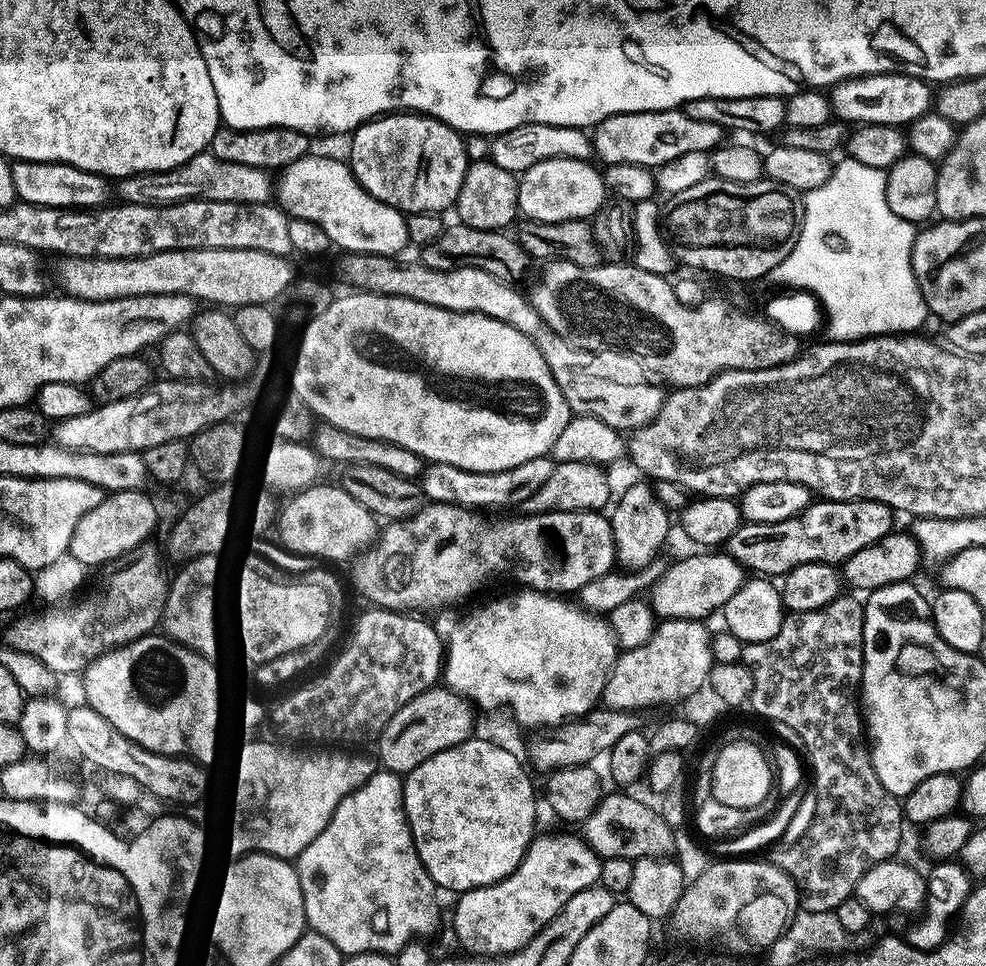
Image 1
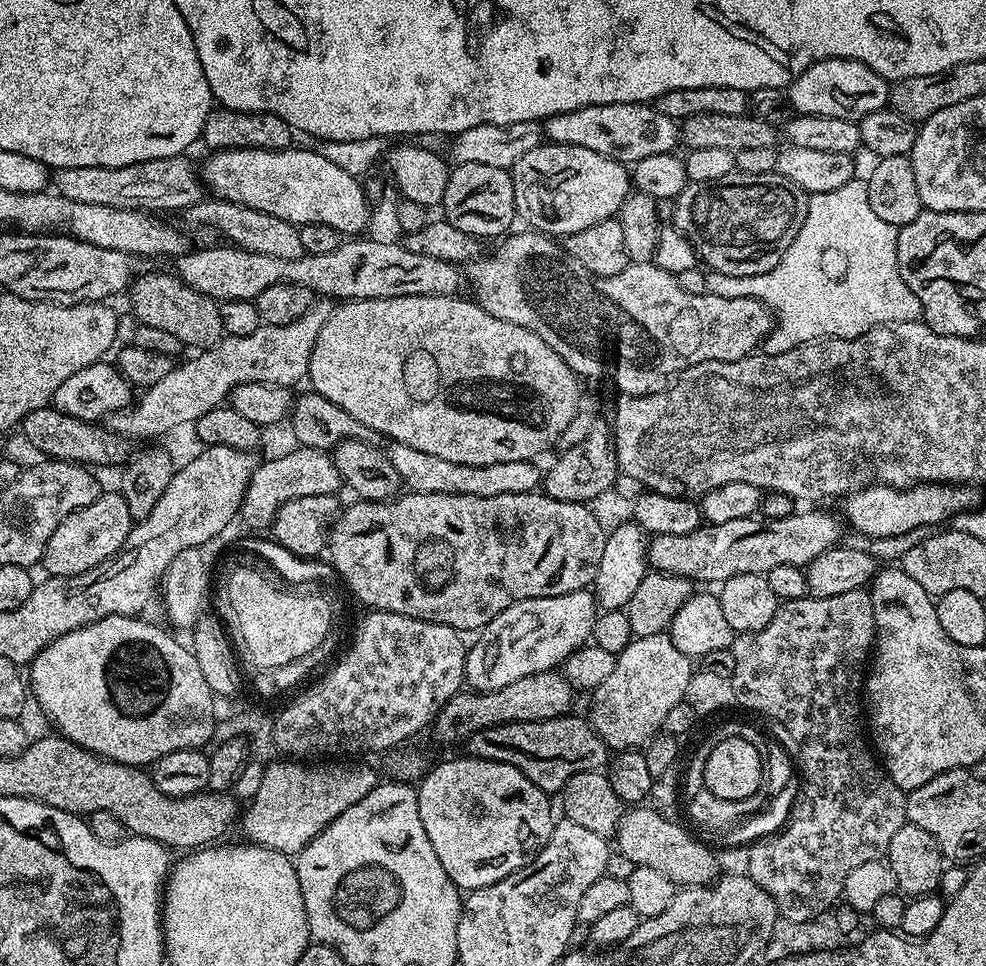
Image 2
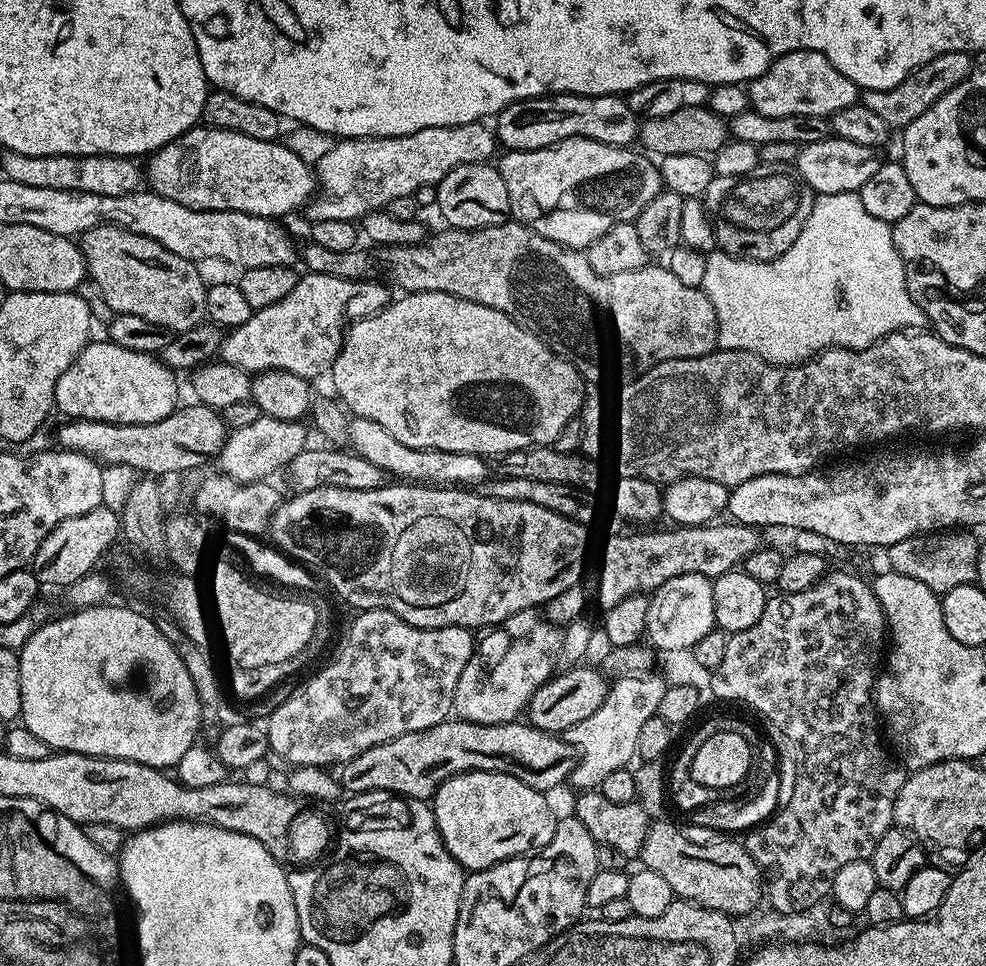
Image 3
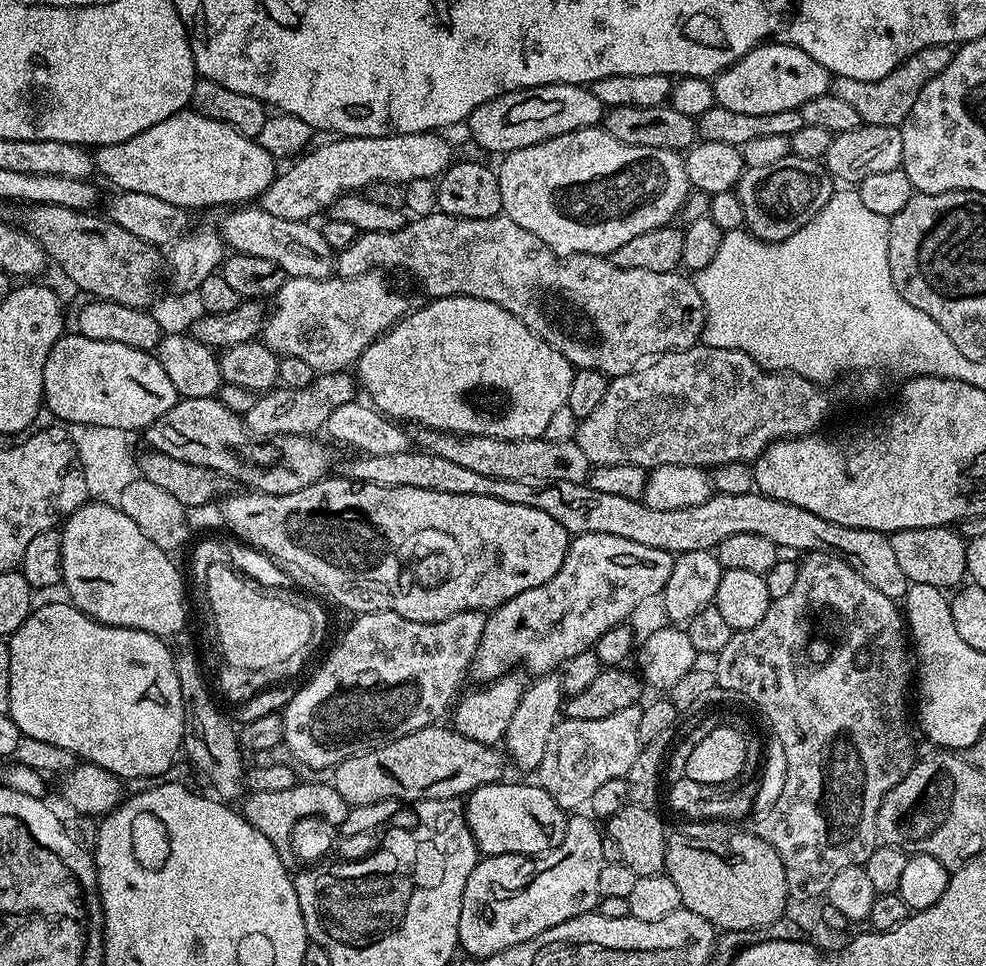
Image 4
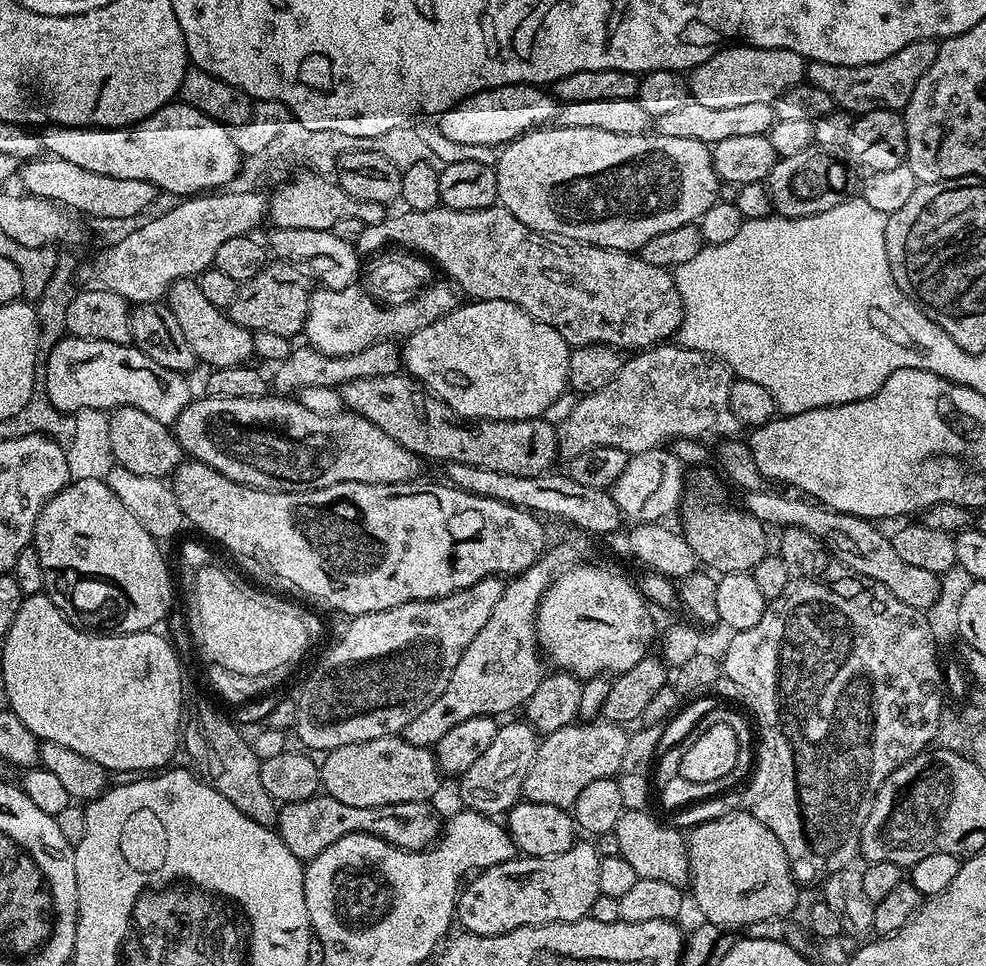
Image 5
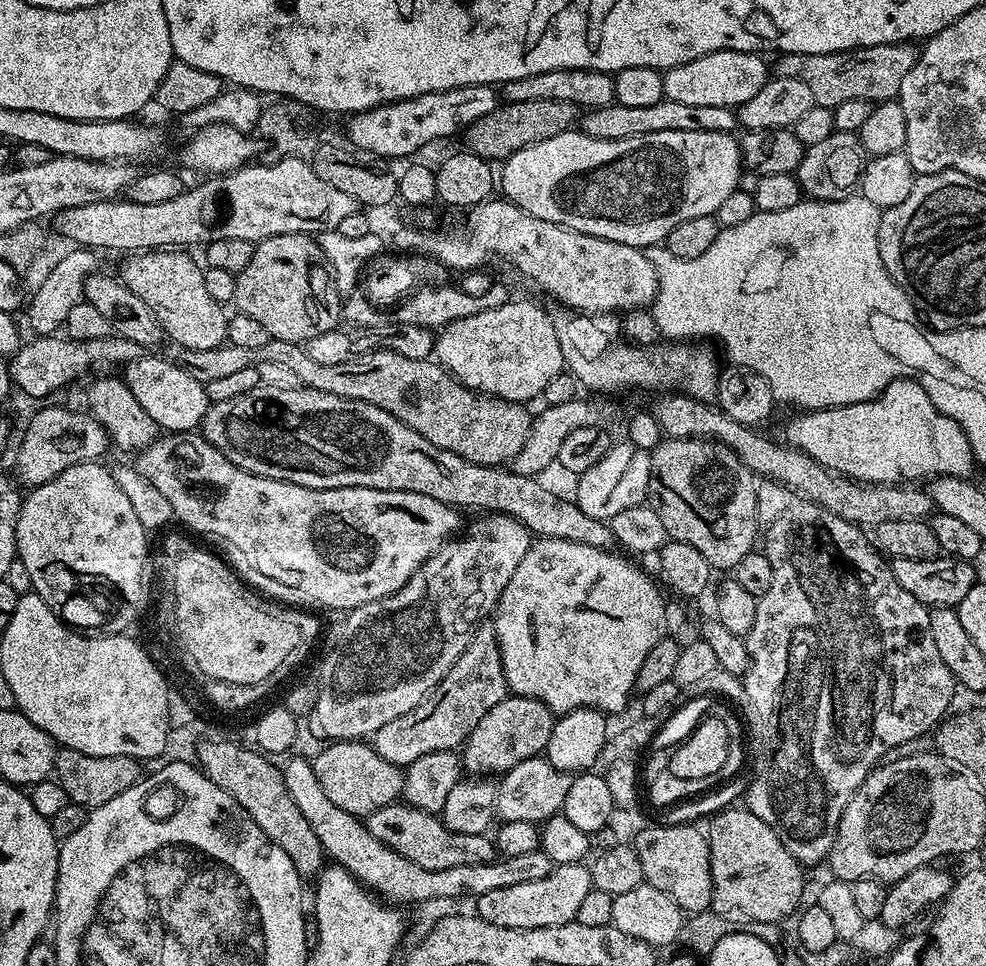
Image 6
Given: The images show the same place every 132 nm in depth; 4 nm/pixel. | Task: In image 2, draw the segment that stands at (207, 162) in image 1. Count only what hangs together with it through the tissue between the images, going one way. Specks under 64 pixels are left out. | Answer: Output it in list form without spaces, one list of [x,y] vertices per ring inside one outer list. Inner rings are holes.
[[[181,154],[170,158],[154,158],[150,162],[134,162],[130,166],[57,168],[54,172],[54,188],[61,196],[74,202],[86,202],[90,206],[138,208],[155,210],[160,214],[164,214],[164,211],[180,214],[190,206],[201,203],[206,196],[201,173],[188,158]]]

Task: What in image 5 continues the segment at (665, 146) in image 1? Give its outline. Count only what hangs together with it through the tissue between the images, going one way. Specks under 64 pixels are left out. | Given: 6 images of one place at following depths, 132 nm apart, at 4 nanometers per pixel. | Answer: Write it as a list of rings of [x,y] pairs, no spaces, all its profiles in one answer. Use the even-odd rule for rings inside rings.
[[[503,84],[487,92],[475,92],[450,110],[441,112],[438,125],[451,141],[499,149],[519,136],[551,125],[557,116],[558,101],[551,91],[535,84]]]

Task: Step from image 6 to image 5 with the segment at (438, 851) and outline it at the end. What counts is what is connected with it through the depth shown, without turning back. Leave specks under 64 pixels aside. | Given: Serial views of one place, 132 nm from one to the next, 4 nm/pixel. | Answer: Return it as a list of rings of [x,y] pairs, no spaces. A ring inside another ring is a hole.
[[[317,794],[309,800],[287,802],[277,811],[274,823],[275,831],[279,832],[282,842],[290,846],[290,854],[294,854],[302,862],[313,860],[326,846],[338,842],[346,834],[375,834],[386,842],[411,852],[422,848],[430,848],[439,841],[442,835],[441,817],[436,817],[431,803],[402,802],[377,808],[362,806],[346,806],[346,802],[338,802],[338,798],[327,794]]]

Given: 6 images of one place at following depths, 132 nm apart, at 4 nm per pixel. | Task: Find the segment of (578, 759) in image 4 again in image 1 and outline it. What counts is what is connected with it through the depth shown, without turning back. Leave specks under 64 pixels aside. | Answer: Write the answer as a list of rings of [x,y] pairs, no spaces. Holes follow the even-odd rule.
[[[666,620],[657,627],[650,642],[616,657],[610,675],[604,681],[603,703],[609,709],[635,713],[655,704],[679,705],[708,678],[713,661],[707,623],[699,620]]]

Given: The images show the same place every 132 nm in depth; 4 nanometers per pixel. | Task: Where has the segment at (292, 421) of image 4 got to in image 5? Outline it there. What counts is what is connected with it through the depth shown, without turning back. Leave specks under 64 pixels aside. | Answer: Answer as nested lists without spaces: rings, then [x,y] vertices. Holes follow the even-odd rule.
[[[380,340],[374,346],[358,350],[358,354],[349,356],[327,356],[311,346],[303,347],[293,347],[289,356],[275,365],[276,377],[274,375],[271,377],[270,384],[277,393],[292,394],[306,387],[339,389],[340,385],[358,378],[393,375],[402,364],[401,349],[391,340]]]

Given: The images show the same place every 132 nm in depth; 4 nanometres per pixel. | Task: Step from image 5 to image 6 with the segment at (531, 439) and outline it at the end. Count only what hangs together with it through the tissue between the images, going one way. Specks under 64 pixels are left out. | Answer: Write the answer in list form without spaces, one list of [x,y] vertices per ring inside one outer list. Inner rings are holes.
[[[274,339],[260,349],[225,342],[214,350],[186,348],[179,354],[180,368],[186,370],[190,378],[198,378],[198,382],[205,385],[262,362],[290,366],[290,371],[298,374],[303,387],[338,394],[338,398],[370,402],[394,414],[394,418],[406,426],[418,430],[426,442],[434,442],[434,446],[442,446],[442,450],[450,450],[475,464],[504,466],[515,460],[518,450],[526,446],[534,419],[533,413],[528,413],[523,403],[475,392],[461,384],[435,359],[406,358],[406,354],[391,352],[388,348],[369,351],[361,360],[343,360],[338,362],[338,366],[322,366],[322,362],[314,362],[303,343]]]

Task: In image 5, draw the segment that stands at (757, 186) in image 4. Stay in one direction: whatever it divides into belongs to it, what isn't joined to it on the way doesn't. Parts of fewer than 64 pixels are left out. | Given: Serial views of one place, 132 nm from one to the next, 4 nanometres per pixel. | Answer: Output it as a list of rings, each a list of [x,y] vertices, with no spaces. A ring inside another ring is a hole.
[[[819,146],[802,150],[802,154],[790,154],[779,157],[770,170],[766,181],[768,197],[772,199],[772,207],[778,216],[813,216],[822,214],[846,199],[844,192],[848,188],[847,163],[836,164],[831,151]]]

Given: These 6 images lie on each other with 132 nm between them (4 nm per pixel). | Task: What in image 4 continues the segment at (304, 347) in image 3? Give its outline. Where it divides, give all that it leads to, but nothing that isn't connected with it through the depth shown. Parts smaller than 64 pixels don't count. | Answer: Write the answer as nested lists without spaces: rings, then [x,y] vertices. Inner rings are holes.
[[[367,272],[365,276],[342,276],[339,274],[333,274],[328,277],[327,280],[322,278],[302,278],[301,276],[293,276],[285,279],[283,286],[276,291],[274,297],[274,303],[276,305],[270,308],[267,313],[264,326],[262,329],[262,343],[268,347],[271,352],[276,353],[277,357],[293,356],[294,358],[302,358],[307,365],[312,366],[316,374],[323,374],[325,372],[342,372],[351,369],[355,365],[356,361],[359,360],[360,355],[366,350],[366,346],[370,346],[374,341],[379,338],[383,332],[390,331],[394,325],[402,319],[402,317],[408,315],[409,312],[413,311],[414,303],[404,292],[395,292],[386,281],[383,280],[383,275],[377,274],[376,272]]]

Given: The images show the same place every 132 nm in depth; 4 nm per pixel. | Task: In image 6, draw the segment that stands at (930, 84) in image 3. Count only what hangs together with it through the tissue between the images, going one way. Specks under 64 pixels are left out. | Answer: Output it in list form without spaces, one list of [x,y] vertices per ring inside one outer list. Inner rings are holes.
[[[915,43],[879,44],[869,48],[853,48],[851,52],[834,54],[784,54],[774,64],[775,71],[781,76],[798,78],[805,86],[810,86],[817,105],[834,109],[842,102],[851,99],[864,99],[871,102],[895,100],[900,95],[902,78],[910,74],[918,55]]]

